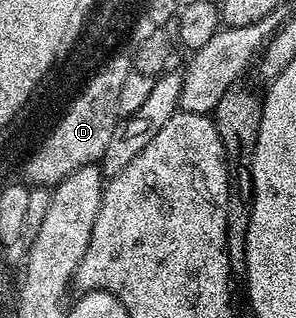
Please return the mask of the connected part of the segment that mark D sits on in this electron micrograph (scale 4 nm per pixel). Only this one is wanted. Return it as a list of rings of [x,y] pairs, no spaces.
[[[117,58],[112,65],[104,69],[89,86],[83,96],[75,102],[69,116],[63,120],[59,130],[53,134],[49,144],[41,152],[32,152],[26,159],[26,179],[31,180],[32,185],[52,187],[60,183],[67,175],[81,166],[96,163],[102,159],[110,143],[114,130],[122,119],[119,108],[120,89],[123,88],[123,80],[135,68],[134,60],[126,61],[125,58]]]

